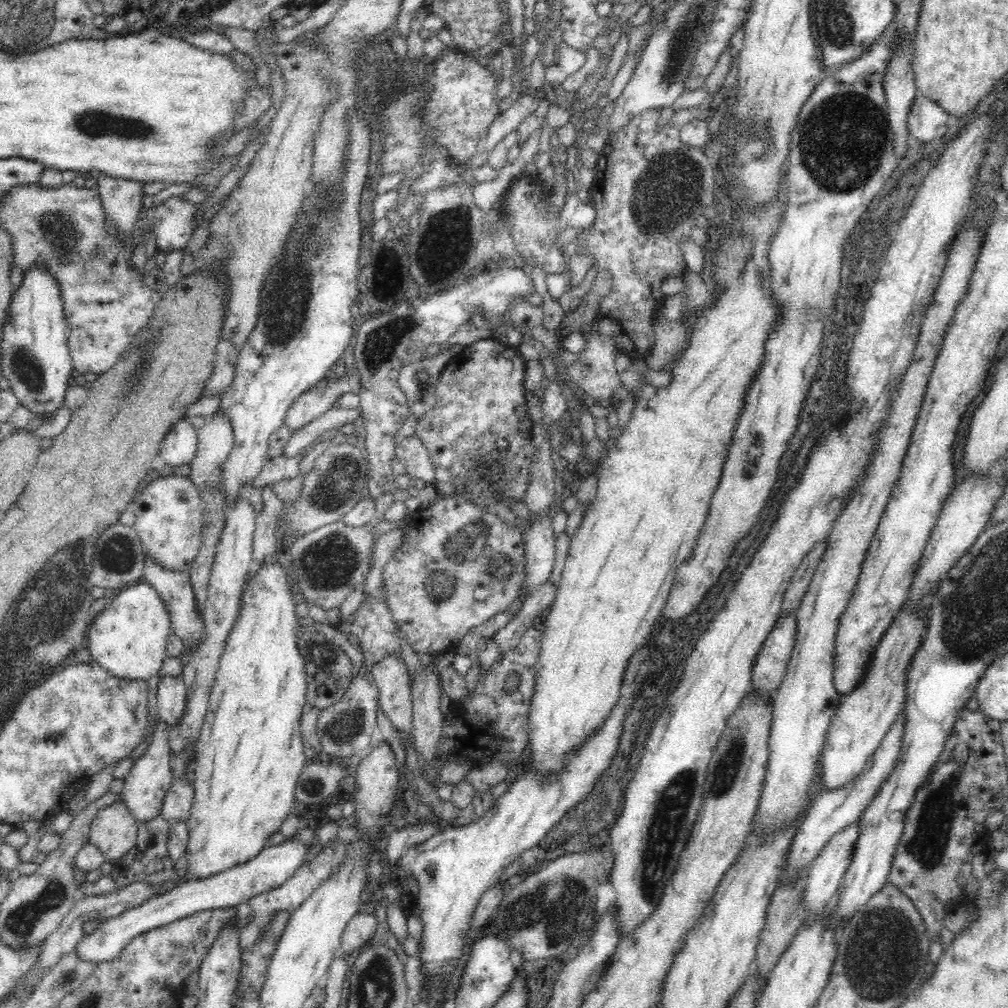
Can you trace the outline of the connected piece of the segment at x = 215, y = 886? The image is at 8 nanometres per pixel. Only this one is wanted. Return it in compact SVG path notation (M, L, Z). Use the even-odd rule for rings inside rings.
M295 837L288 838L280 844L268 845L244 864L234 865L208 878L178 883L170 891L150 897L144 904L101 922L90 934L80 939L74 948L76 954L82 960L92 961L99 965L116 958L132 938L147 930L203 910L245 907L254 895L284 884L310 857L308 844Z

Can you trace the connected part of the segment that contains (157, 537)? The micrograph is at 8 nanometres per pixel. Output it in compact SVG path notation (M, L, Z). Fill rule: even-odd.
M174 473L155 478L144 491L133 498L136 537L152 556L167 570L189 572L202 545L203 501L195 483L188 476Z

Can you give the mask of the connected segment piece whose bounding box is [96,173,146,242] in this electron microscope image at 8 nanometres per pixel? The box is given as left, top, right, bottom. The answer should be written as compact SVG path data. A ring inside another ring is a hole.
M96 175L96 191L107 218L115 224L119 238L126 242L134 230L142 206L142 187L146 182Z

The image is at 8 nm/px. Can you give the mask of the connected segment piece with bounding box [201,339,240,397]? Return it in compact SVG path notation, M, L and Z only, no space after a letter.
M221 339L215 348L214 370L206 381L201 396L222 394L230 386L238 362L240 348L236 348L229 340Z

